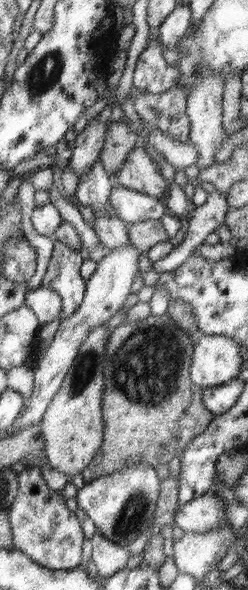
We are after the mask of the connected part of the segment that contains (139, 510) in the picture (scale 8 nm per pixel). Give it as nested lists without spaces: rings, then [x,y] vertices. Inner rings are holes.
[[[137,464],[85,483],[77,490],[75,498],[77,506],[87,512],[97,531],[116,544],[128,546],[150,527],[160,487],[161,481],[155,467]]]

